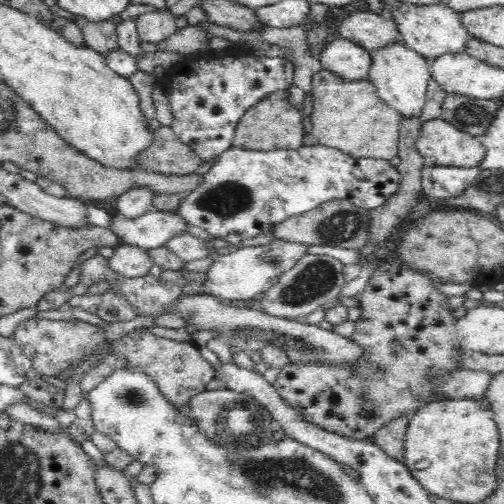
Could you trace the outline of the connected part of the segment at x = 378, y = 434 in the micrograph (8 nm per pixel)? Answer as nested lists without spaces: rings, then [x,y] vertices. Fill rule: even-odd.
[[[394,417],[375,432],[373,442],[390,458],[403,462],[405,460],[404,440],[408,425],[408,417]]]

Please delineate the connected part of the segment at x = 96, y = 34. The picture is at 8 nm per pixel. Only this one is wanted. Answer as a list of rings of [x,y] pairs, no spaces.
[[[82,20],[81,29],[84,33],[84,44],[96,52],[106,55],[113,48],[119,46],[116,25],[112,20],[107,21],[86,21]]]

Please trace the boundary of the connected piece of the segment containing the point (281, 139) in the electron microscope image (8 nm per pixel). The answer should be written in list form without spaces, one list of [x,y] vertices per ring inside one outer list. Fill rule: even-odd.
[[[288,89],[271,92],[242,116],[235,128],[233,146],[251,151],[269,151],[276,149],[297,149],[303,144],[304,113],[288,100]]]

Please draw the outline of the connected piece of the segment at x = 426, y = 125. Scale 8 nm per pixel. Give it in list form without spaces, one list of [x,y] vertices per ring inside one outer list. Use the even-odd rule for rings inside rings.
[[[442,117],[423,122],[414,144],[428,167],[475,167],[486,154],[480,137],[458,130]]]

